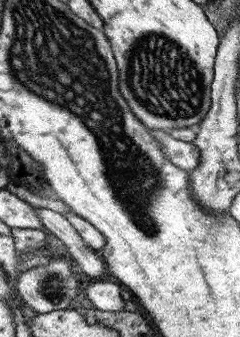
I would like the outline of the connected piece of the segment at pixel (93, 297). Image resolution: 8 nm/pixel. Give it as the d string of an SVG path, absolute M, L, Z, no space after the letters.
M89 280L89 285L84 290L85 304L91 304L94 309L105 310L106 312L120 312L124 308L124 302L120 298L122 286L117 282Z

